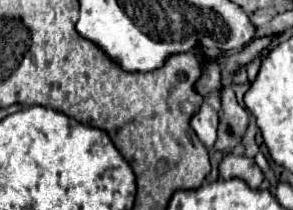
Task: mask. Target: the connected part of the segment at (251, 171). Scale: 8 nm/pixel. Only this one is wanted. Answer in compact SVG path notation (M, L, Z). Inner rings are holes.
M227 155L227 157L223 157L223 161L219 163L219 175L223 179L239 177L251 189L259 189L261 181L265 179L261 169L255 165L255 161L251 157L245 157L245 155Z

